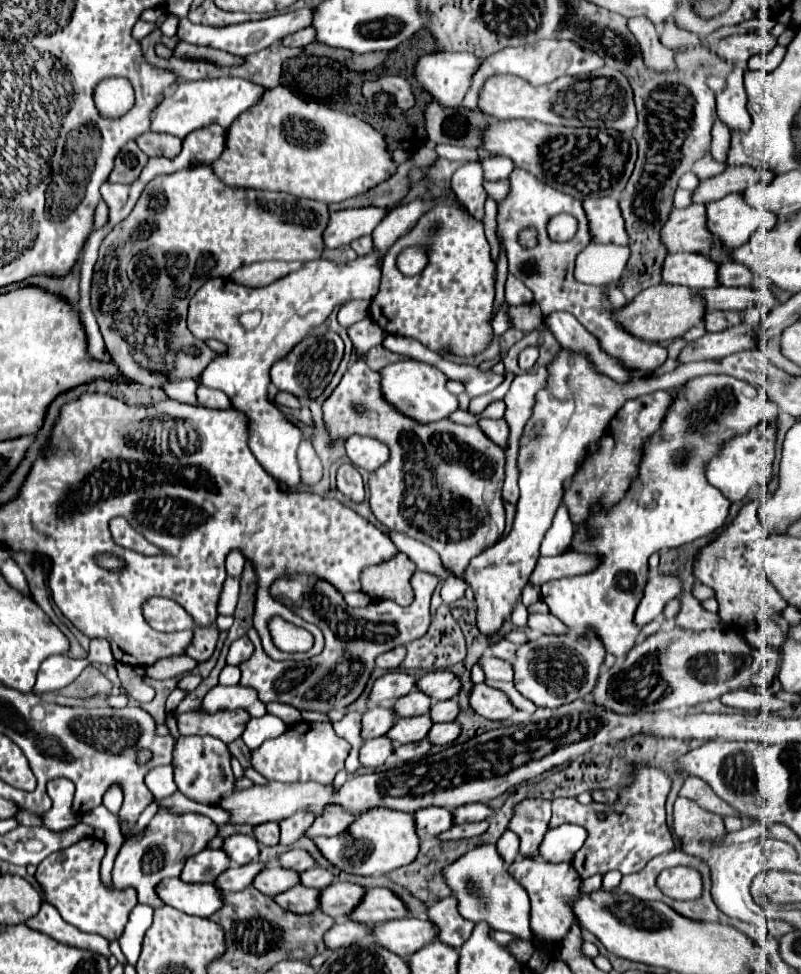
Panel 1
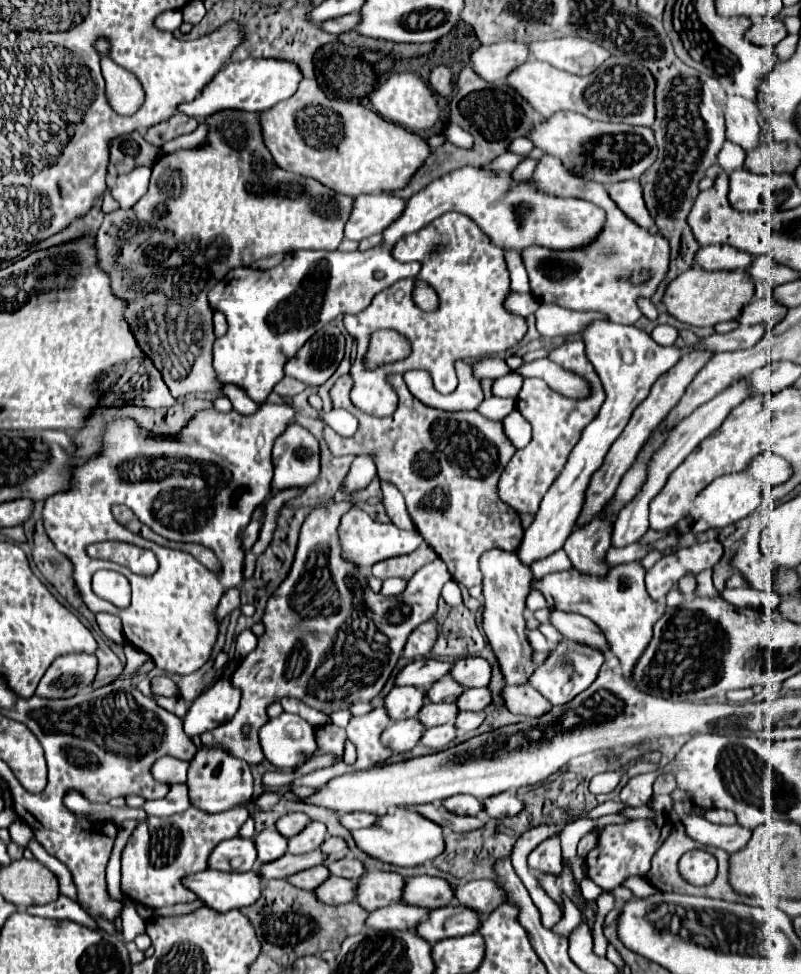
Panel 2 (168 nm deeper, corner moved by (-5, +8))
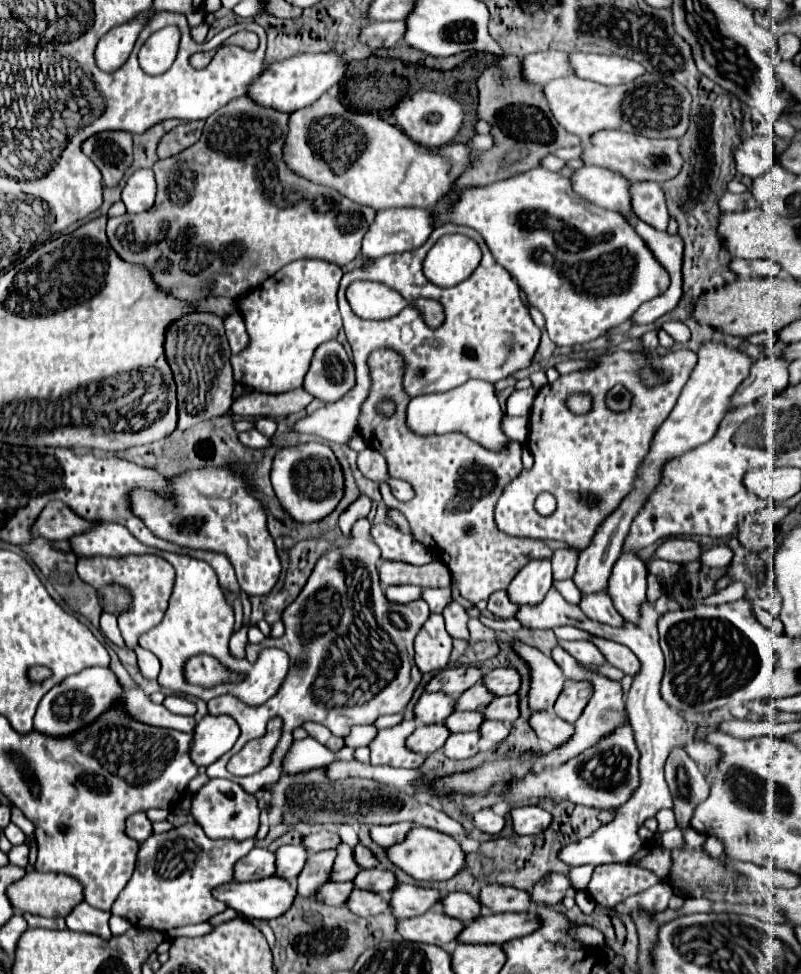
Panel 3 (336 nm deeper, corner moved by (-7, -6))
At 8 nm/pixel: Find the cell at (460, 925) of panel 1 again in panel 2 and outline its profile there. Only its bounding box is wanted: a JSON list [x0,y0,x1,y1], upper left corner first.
[454,880,502,916]

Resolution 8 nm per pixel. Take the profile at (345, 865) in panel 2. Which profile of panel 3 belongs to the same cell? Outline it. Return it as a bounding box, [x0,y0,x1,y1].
[354,868,396,900]

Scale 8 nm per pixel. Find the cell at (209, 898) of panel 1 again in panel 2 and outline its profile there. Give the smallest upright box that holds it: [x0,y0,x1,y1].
[182,870,262,912]

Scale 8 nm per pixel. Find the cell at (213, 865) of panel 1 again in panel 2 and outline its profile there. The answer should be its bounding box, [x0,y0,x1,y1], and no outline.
[208,838,254,872]

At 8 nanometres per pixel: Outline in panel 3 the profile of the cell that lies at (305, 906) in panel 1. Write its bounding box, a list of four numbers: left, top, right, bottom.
[346,890,390,916]

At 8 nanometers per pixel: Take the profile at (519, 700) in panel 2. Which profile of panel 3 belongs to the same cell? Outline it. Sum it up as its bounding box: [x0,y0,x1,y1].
[530,710,574,748]

